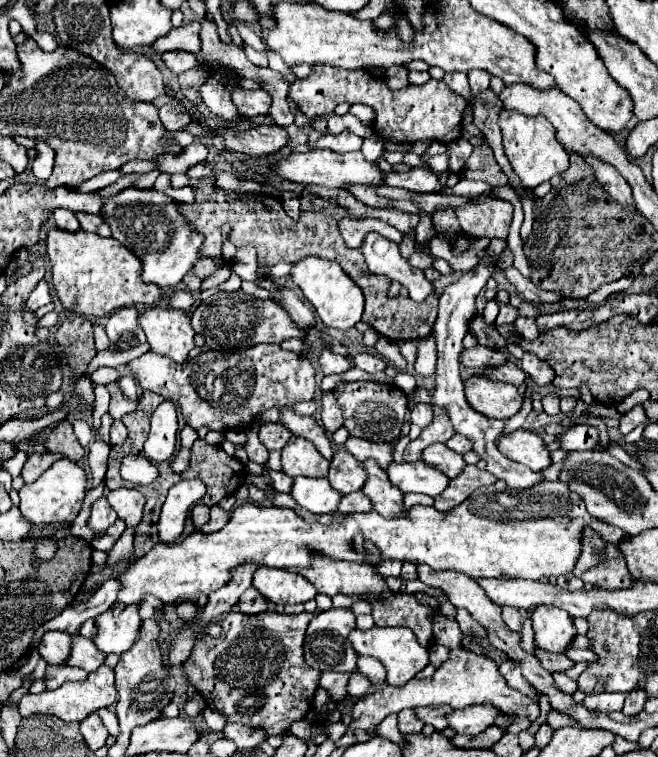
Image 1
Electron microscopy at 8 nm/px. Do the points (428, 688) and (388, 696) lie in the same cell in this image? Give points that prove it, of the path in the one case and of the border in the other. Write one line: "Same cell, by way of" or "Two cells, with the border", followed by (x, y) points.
Same cell, by way of (387, 698)

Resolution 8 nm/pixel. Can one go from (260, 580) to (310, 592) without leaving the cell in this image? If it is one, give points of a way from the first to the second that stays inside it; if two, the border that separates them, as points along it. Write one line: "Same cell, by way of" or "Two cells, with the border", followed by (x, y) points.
Same cell, by way of (269, 584)

